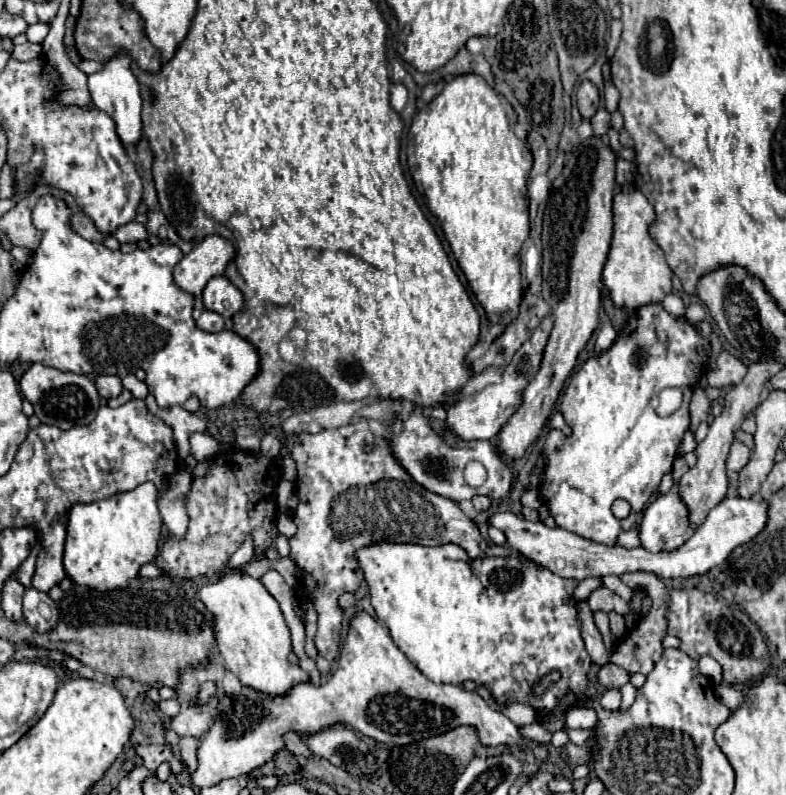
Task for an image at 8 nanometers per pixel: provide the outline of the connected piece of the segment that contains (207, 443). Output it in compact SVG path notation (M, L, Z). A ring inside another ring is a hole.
M191 434L189 436L189 442L191 442L191 454L195 456L195 460L203 462L207 458L213 458L217 452L221 452L221 444L209 436L209 434Z

